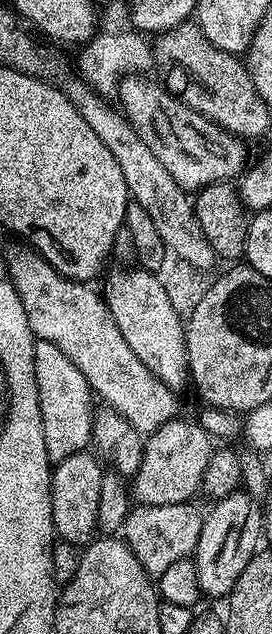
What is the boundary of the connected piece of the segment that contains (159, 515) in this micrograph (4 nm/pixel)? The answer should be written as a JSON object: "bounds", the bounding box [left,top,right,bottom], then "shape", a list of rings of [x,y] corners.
{"bounds":[123,503,203,577],"shape":[[[186,503],[184,505],[141,505],[130,508],[129,517],[125,520],[123,540],[131,547],[131,551],[143,563],[143,567],[149,572],[150,577],[160,577],[171,563],[179,563],[179,559],[189,557],[199,543],[199,531],[203,520],[202,510],[196,509],[196,504]]]}

